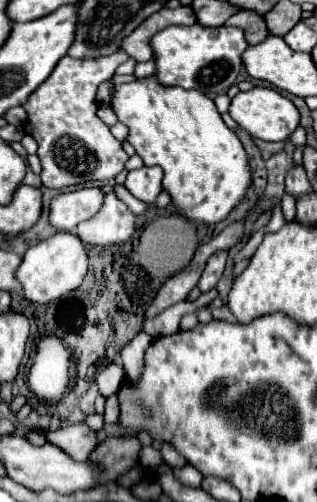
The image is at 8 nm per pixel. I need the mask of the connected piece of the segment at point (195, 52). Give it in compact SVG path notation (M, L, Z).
M168 26L152 38L158 80L166 86L200 90L210 98L228 92L228 88L236 82L242 68L242 54L246 48L248 42L244 40L244 30L232 26Z

